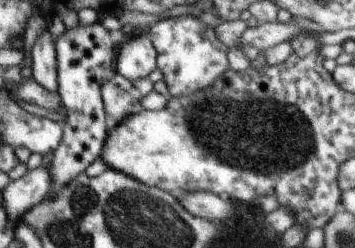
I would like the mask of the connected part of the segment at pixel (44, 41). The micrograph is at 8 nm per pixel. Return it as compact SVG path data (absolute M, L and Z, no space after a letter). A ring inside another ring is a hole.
M46 28L36 40L31 51L32 78L36 79L46 90L58 93L61 84L59 83L57 48L55 40L52 40L52 36Z

